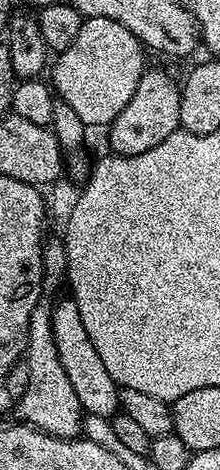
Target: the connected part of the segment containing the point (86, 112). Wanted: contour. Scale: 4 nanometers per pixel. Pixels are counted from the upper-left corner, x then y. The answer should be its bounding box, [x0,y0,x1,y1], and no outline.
[52,18,148,127]

